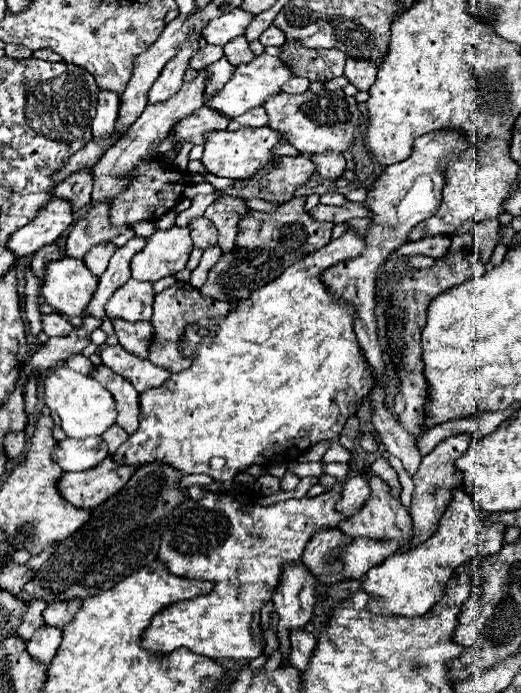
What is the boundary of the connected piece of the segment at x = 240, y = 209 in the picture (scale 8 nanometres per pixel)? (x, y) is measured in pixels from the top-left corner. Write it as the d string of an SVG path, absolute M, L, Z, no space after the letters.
M229 194L219 196L207 210L205 210L205 218L209 218L215 228L219 230L219 248L223 252L229 252L235 244L237 238L237 224L239 224L239 216L243 216L247 210L245 202L241 198L233 198Z

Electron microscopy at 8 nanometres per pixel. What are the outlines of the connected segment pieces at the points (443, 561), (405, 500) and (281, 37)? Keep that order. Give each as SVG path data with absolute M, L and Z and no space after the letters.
M462 488L453 490L450 503L435 530L435 534L411 548L409 552L395 554L387 558L381 566L371 568L361 582L363 592L369 594L369 612L377 616L423 616L429 612L441 592L445 590L445 580L453 576L453 572L465 564L469 558L497 554L503 546L503 524L485 526L487 515L476 508L472 497Z
M390 456L388 458L390 465L395 469L397 472L400 484L402 486L402 492L400 496L400 500L402 505L409 509L411 506L411 498L412 498L412 493L414 490L414 484L412 481L411 476L405 471L402 462L394 457Z
M269 26L261 36L259 36L259 42L263 46L283 46L285 44L285 34L275 28L275 26Z

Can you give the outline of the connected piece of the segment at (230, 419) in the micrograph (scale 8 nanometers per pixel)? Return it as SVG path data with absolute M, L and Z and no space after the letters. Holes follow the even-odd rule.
M347 230L343 236L339 236L337 240L331 240L325 248L301 258L299 262L291 264L277 280L273 280L271 284L265 284L263 288L251 292L251 296L243 302L237 304L235 310L231 310L227 316L221 316L221 318L209 318L209 320L199 320L197 324L191 324L185 328L185 334L181 336L181 342L179 342L179 350L185 358L191 358L191 366L187 370L181 370L177 374L171 374L159 388L151 388L147 392L141 392L139 394L139 428L137 432L133 432L111 456L113 460L117 460L119 464L129 464L129 466L145 466L145 464L151 464L151 462L163 462L163 464L169 464L173 466L175 470L179 470L181 474L207 474L211 476L215 482L221 482L221 492L223 494L229 494L233 490L233 478L239 474L239 472L245 472L249 466L253 464L259 464L259 466L267 466L273 464L273 462L281 462L283 464L289 464L293 462L301 452L305 452L307 448L311 448L313 444L321 442L321 440L327 440L329 442L329 448L327 448L327 454L325 454L325 462L349 462L351 460L351 454L343 448L343 446L337 446L339 442L339 434L343 430L343 426L347 424L347 420L351 416L355 416L357 408L361 406L363 398L369 396L371 388L373 388L373 378L371 378L371 368L363 356L363 350L361 346L357 344L355 336L353 336L353 310L345 304L341 304L339 300L333 300L329 296L329 290L325 288L325 284L321 284L319 280L319 274L323 272L323 268L329 268L341 260L347 260L347 258L353 258L357 254L363 252L363 238L357 236L353 230ZM205 328L207 330L207 336L199 336L197 332Z

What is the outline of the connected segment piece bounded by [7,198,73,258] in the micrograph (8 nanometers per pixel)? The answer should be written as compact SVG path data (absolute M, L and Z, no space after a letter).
M53 198L35 214L29 224L11 234L7 248L15 254L15 258L31 256L43 246L55 242L71 226L71 222L73 210L69 208L67 200Z

